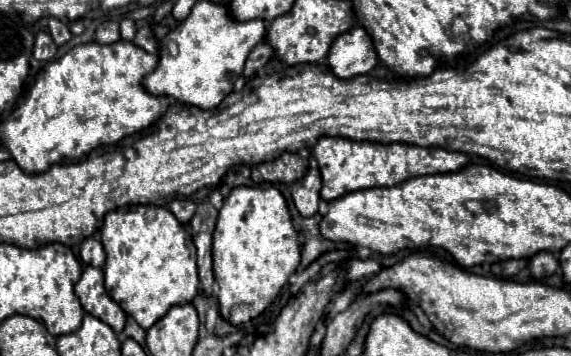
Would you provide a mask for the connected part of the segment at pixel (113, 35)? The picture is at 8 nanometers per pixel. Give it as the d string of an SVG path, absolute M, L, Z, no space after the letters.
M105 21L97 27L97 33L95 33L95 39L101 43L101 45L109 45L109 43L115 43L119 41L119 23L117 21Z

